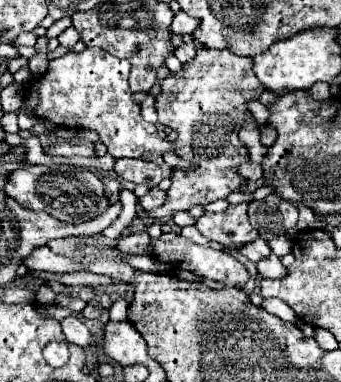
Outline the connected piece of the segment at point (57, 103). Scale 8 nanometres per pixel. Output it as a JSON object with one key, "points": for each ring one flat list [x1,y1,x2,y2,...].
{"points":[[86,47,82,53,66,53,64,57,52,59,50,69,44,75,24,85,24,93,28,93,34,87,38,89,38,117,46,117,48,121,60,127,98,131,100,141,116,159,142,159,148,153,174,153,174,145,168,139,160,139,156,127,142,119,140,105,134,101,134,95,128,87,128,75,130,61,118,59,98,47]]}

